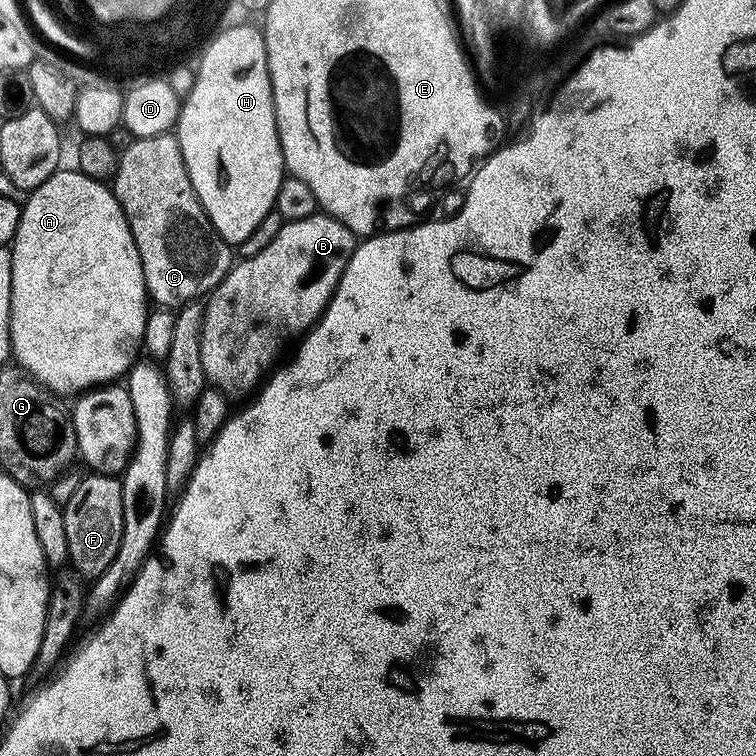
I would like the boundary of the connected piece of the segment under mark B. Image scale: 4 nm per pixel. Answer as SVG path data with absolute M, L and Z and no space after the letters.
M327 214L290 220L279 226L281 228L261 252L233 263L226 278L222 278L222 282L206 300L200 339L204 379L229 398L240 396L243 392L251 393L273 371L274 365L281 359L280 351L316 325L320 315L328 308L330 298L358 243L353 232Z

